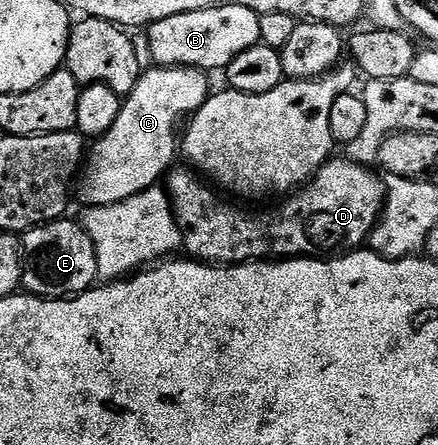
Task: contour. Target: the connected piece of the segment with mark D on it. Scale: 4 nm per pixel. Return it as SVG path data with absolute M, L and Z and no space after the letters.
M349 157L331 158L309 183L283 202L287 203L283 205L279 215L249 215L248 212L225 203L218 199L219 192L209 182L203 181L186 165L175 166L165 176L164 190L170 196L185 254L197 262L233 265L270 261L275 257L337 257L348 251L359 250L369 240L372 229L378 223L384 202L384 183L381 178L378 180L374 173L371 168L352 162Z

